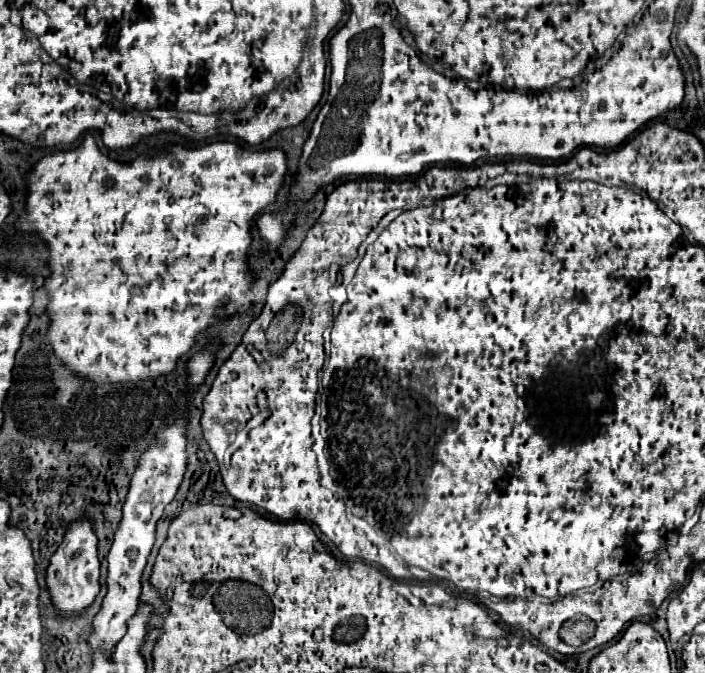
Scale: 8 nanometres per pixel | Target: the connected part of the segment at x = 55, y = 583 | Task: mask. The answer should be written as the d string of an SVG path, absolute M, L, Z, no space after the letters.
M84 517L84 521L74 521L56 549L56 553L50 559L50 565L46 569L46 585L52 595L52 603L58 607L58 613L62 617L72 617L76 613L82 613L98 595L98 575L100 575L100 559L96 553L96 533L92 527L92 519Z

